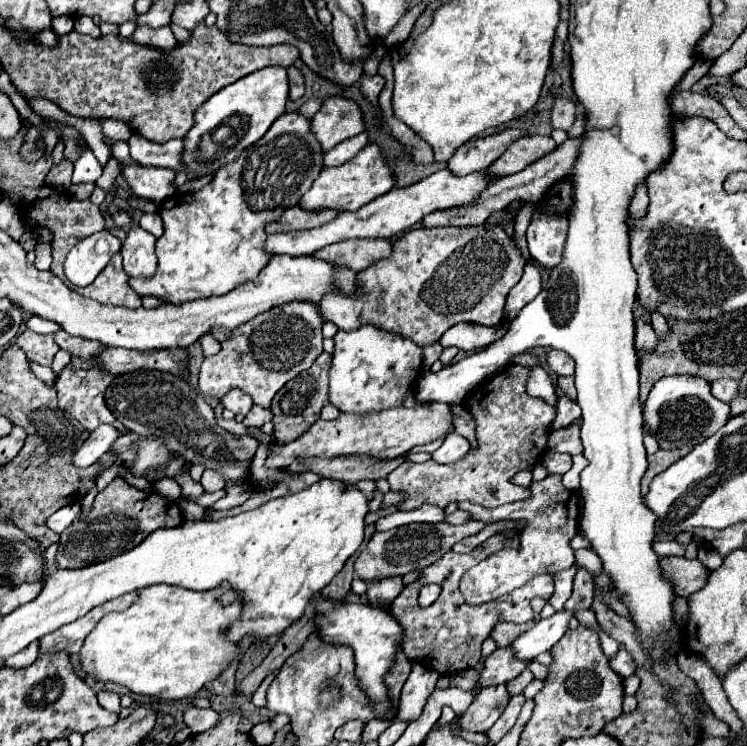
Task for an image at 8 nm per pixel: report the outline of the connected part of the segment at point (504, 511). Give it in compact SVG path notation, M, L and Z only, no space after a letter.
M548 474L544 480L532 482L530 490L532 490L530 500L504 504L492 510L468 501L458 503L459 509L466 510L474 520L482 520L486 524L506 518L518 518L526 522L524 536L520 539L518 550L503 548L464 574L464 578L460 580L460 592L468 604L484 604L496 600L512 592L514 588L520 588L524 582L528 582L538 574L554 576L560 570L566 570L574 564L574 550L570 546L570 540L578 532L578 516L580 516L578 492L564 488L560 474Z

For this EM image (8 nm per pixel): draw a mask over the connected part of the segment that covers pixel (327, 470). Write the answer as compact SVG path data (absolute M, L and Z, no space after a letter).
M330 458L330 460L312 460L312 472L322 474L324 478L334 478L334 480L344 480L344 482L358 482L358 480L378 480L386 478L396 466L400 466L404 458L394 458L386 462L376 462L374 458Z

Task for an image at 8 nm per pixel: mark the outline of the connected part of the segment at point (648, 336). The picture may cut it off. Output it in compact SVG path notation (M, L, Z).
M638 320L636 322L636 350L638 352L648 352L658 344L658 336L652 328L650 322Z

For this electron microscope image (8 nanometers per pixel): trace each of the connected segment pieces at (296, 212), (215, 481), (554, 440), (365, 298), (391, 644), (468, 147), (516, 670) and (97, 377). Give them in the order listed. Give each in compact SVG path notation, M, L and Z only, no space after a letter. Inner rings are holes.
M298 204L290 206L276 222L270 222L266 226L266 234L272 232L288 232L288 230L308 230L314 226L320 226L328 220L332 220L338 212L334 210L320 210L320 212L304 212Z
M204 470L200 484L204 486L206 492L216 492L216 490L222 490L226 486L224 478L216 470Z
M568 426L562 430L554 430L548 436L548 446L550 452L566 452L566 454L582 454L582 442L580 442L580 428L578 426Z
M496 222L460 228L416 228L394 242L388 258L356 272L356 292L348 294L334 288L318 302L318 310L324 322L334 322L338 328L360 328L362 324L374 324L384 330L394 330L406 338L412 338L418 346L424 346L438 340L458 322L476 322L482 326L496 326L504 322L506 296L510 288L520 282L524 264L526 262L522 260L514 240Z
M318 600L318 618L316 626L320 630L320 636L324 642L334 642L334 644L348 644L354 650L356 656L356 674L360 678L360 686L370 694L374 700L374 708L378 714L384 714L388 706L380 706L380 702L390 702L386 698L386 686L382 682L384 674L388 674L396 650L402 644L402 626L398 620L388 614L382 608L370 608L370 606L360 606L360 604L346 604L346 602L328 602L328 600Z
M504 130L484 138L474 138L452 154L446 168L452 170L452 174L472 174L486 170L490 162L494 162L520 136L524 136L522 130Z
M510 646L506 648L496 648L486 660L484 660L484 670L480 672L480 678L476 680L474 690L478 692L480 688L486 686L498 686L498 684L506 684L512 678L516 678L524 668L528 666L528 662L516 660L512 656Z
M68 364L54 384L56 390L58 390L58 406L62 410L66 410L72 418L76 418L90 432L96 430L100 424L114 424L122 434L128 434L130 430L112 416L108 406L104 406L104 390L112 384L112 378L114 378L114 374L102 370L100 366L74 368L72 364Z

